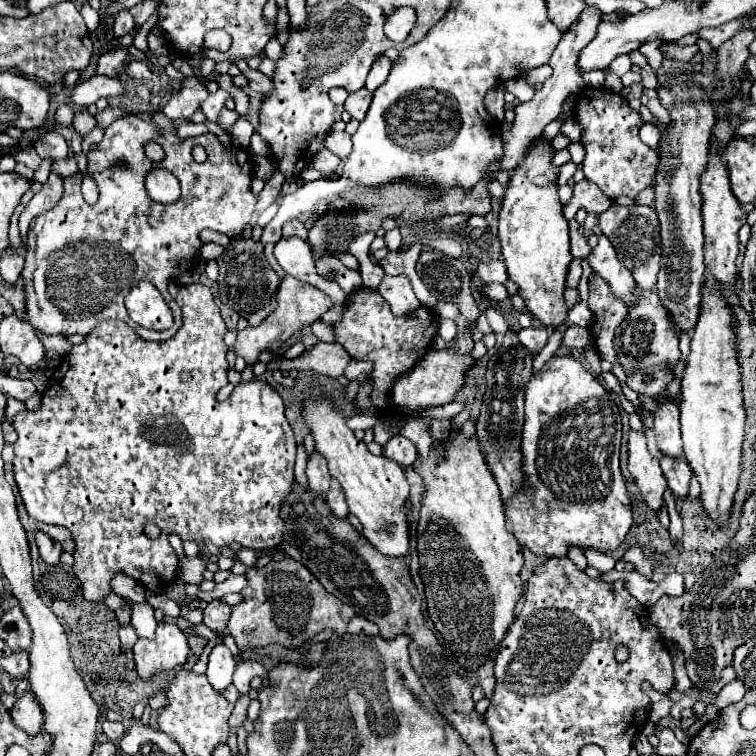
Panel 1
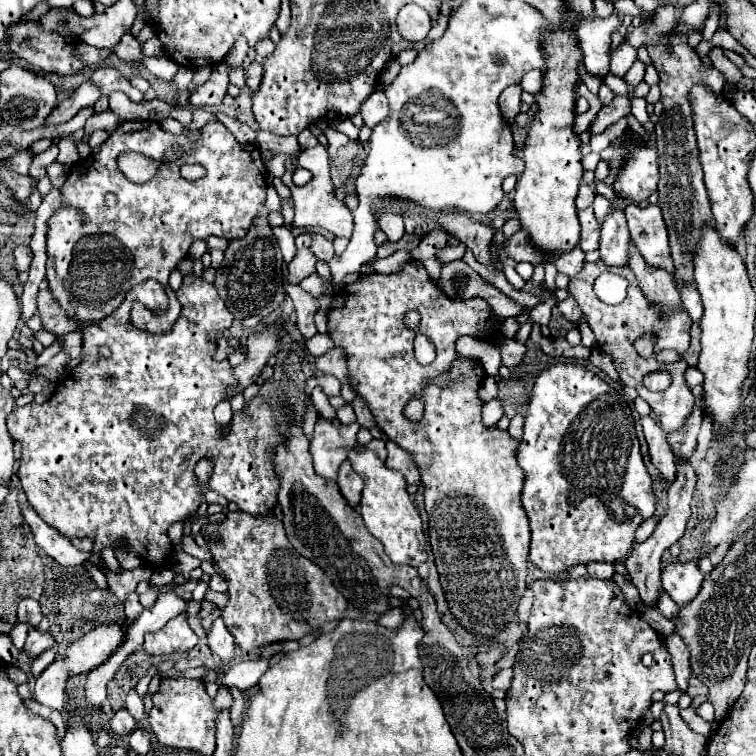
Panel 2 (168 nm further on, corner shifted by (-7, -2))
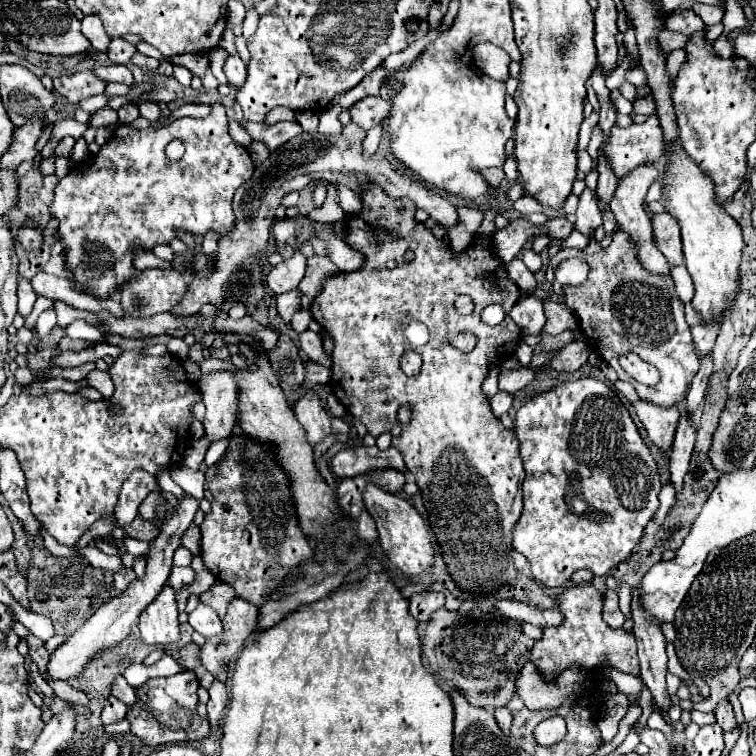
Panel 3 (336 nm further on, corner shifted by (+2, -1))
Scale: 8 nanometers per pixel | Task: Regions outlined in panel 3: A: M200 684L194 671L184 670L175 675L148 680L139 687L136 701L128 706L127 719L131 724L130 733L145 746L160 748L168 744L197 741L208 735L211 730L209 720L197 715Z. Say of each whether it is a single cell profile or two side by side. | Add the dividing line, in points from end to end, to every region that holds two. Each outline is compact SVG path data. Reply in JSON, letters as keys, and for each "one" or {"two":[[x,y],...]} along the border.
{"A":"one"}

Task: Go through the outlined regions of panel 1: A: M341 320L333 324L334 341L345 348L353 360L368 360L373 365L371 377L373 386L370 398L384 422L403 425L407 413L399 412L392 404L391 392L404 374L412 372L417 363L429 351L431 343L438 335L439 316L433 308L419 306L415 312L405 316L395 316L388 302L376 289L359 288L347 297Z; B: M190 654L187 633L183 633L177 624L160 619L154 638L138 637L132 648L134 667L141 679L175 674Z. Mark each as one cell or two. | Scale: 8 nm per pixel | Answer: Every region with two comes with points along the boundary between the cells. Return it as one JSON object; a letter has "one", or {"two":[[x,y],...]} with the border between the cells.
{"A":"one","B":"one"}

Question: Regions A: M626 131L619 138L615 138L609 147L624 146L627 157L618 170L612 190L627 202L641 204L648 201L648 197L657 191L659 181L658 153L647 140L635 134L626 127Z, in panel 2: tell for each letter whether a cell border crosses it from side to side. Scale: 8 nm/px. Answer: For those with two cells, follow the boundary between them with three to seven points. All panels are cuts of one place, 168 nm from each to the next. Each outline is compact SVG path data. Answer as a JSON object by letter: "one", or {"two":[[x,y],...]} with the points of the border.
{"A":"one"}

